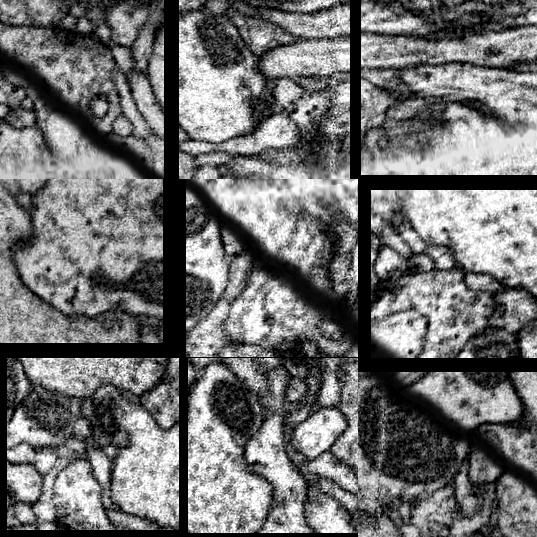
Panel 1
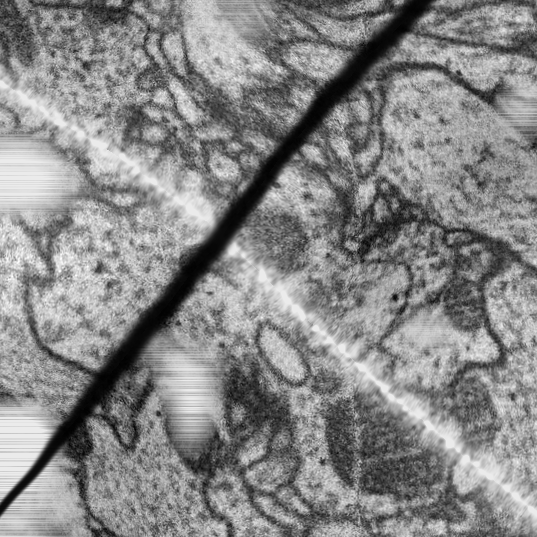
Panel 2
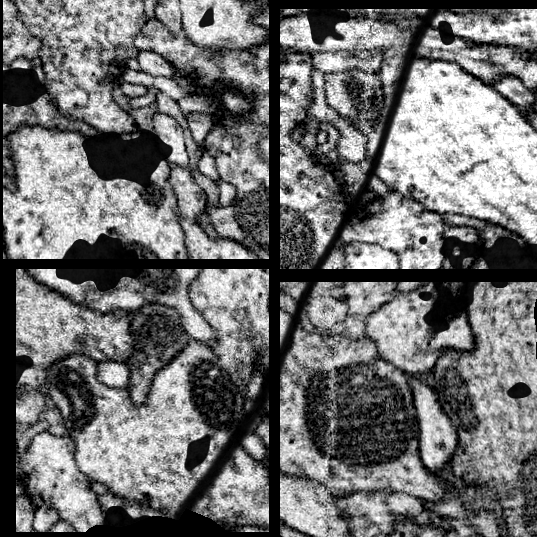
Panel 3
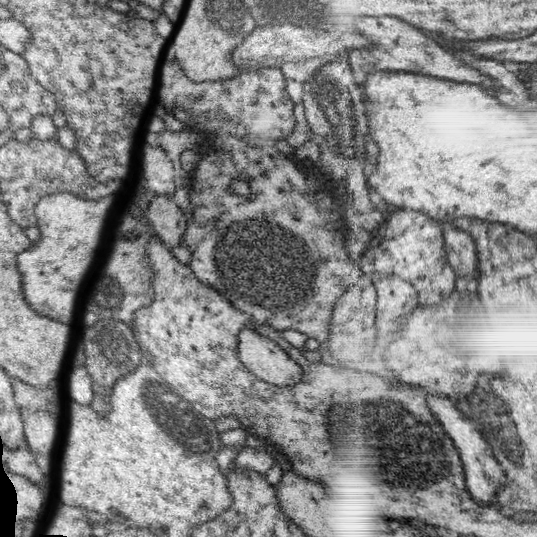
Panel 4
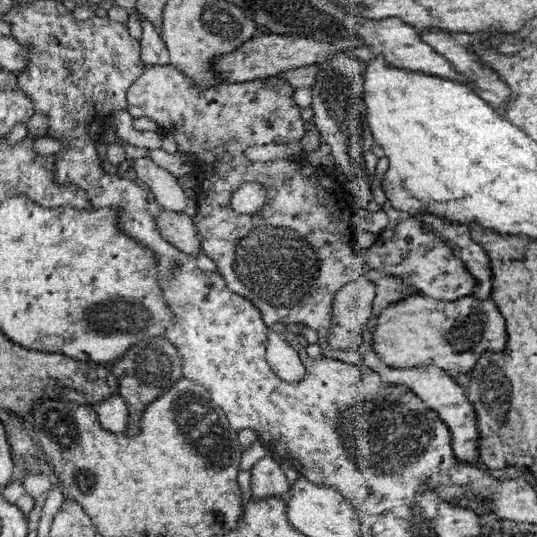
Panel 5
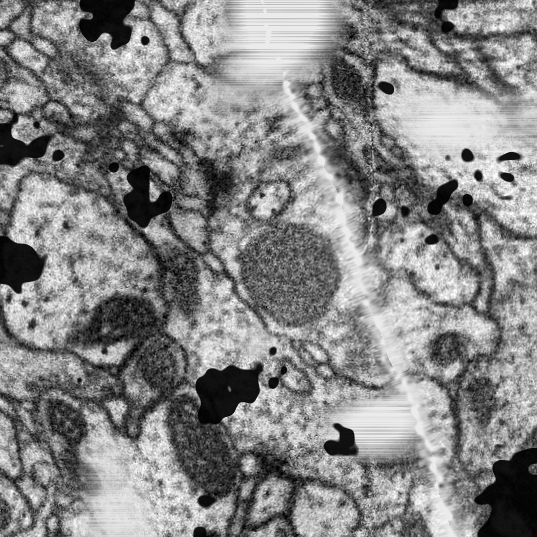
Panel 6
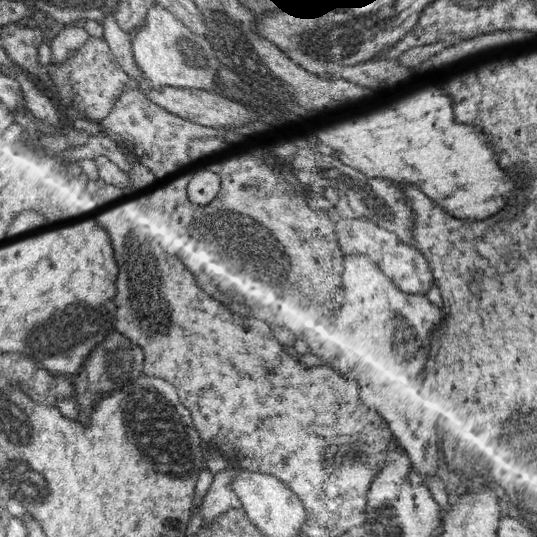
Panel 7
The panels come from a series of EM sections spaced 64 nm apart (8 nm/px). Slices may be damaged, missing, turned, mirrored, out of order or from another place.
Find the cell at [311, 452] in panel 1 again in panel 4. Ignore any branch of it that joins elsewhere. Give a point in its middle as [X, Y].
[251, 459]

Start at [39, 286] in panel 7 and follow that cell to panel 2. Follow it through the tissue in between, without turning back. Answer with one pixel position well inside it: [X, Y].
[143, 291]

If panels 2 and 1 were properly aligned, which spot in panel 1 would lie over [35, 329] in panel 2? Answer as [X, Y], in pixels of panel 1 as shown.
[15, 268]

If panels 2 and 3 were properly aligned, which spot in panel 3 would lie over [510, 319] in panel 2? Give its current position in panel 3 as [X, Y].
[496, 318]

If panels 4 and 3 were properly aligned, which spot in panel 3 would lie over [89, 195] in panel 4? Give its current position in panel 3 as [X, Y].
[54, 124]

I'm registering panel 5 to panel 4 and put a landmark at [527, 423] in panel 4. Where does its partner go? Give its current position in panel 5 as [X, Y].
[525, 399]

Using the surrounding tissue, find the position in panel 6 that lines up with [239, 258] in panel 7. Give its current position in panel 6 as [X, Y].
[295, 277]

